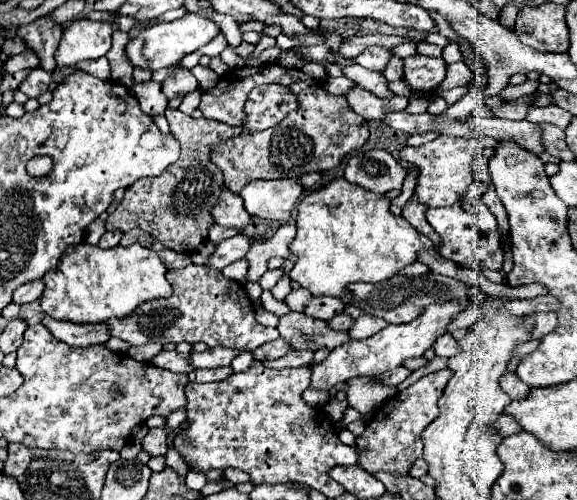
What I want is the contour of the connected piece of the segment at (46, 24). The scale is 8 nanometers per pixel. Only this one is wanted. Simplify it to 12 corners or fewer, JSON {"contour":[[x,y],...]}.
{"contour":[[40,17],[18,29],[38,53],[46,71],[56,69],[54,53],[64,27]]}

